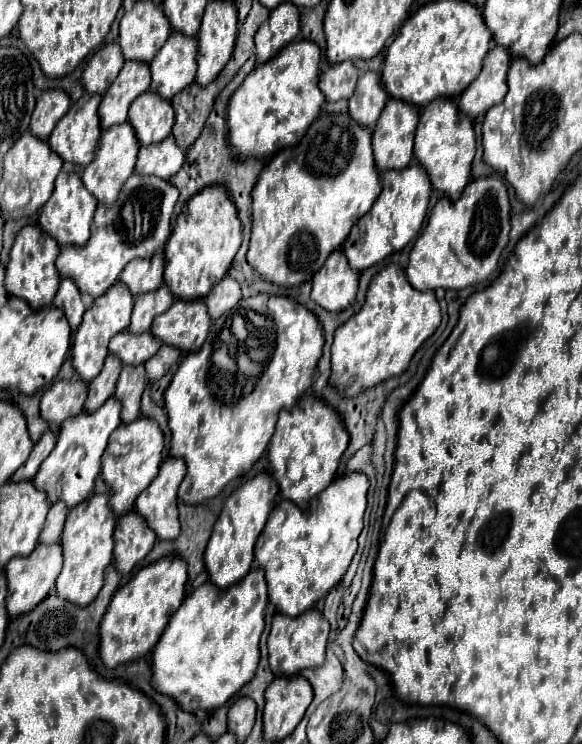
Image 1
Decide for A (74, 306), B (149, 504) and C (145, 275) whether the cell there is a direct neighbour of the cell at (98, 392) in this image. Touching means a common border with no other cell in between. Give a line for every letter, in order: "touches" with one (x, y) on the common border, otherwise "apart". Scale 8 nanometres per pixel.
A: apart
B: apart
C: apart

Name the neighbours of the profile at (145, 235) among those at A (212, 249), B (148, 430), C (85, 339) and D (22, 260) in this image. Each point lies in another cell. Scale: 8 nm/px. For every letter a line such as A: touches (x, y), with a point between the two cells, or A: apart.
A: touches (168, 237)
B: apart
C: touches (107, 290)
D: touches (55, 262)

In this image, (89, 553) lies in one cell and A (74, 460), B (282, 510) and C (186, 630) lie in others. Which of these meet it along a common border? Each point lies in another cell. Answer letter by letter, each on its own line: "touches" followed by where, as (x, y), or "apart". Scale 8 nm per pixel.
A: touches (81, 502)
B: apart
C: apart

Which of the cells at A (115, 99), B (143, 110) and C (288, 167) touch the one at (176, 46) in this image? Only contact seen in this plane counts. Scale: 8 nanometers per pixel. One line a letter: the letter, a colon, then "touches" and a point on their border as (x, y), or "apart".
A: touches (150, 76)
B: touches (159, 95)
C: apart

